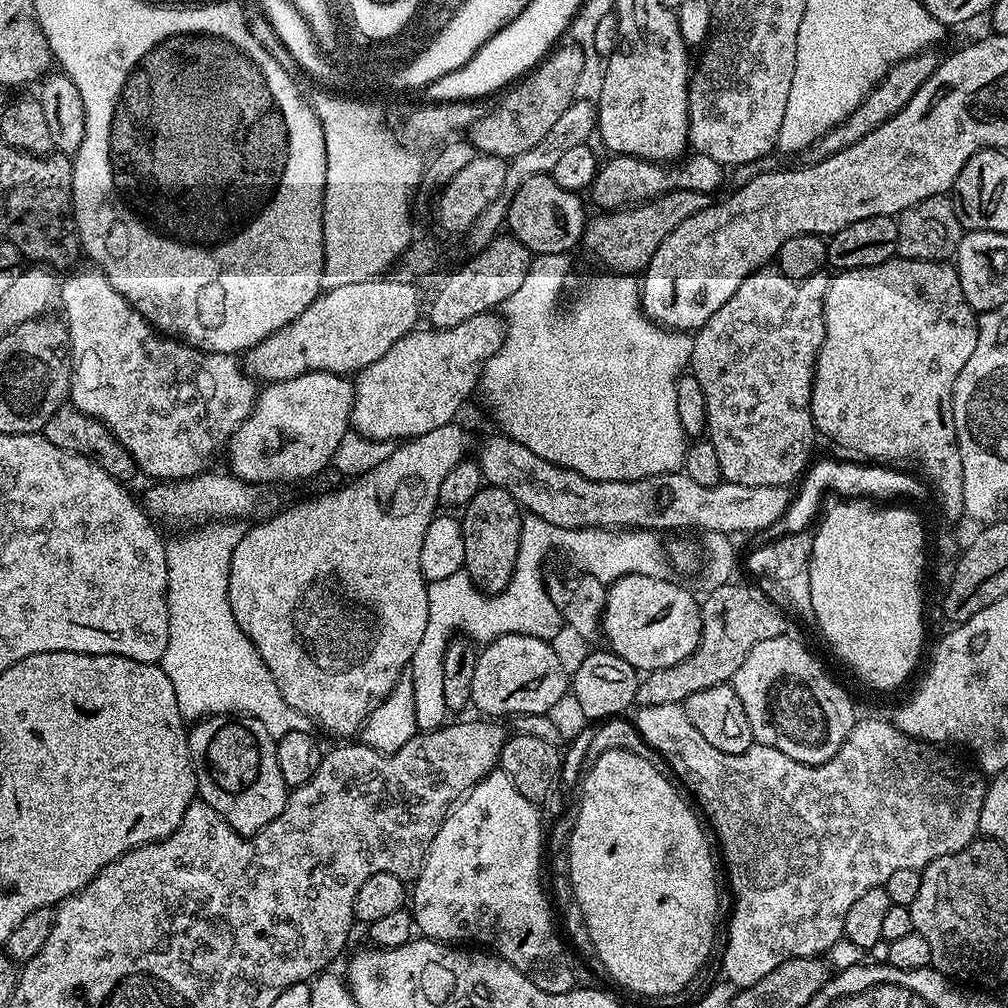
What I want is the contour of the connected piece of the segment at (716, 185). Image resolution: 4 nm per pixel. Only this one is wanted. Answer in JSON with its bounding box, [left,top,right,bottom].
[590,152,725,210]

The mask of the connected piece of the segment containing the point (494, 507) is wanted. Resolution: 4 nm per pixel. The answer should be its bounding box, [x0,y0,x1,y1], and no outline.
[460,487,521,596]

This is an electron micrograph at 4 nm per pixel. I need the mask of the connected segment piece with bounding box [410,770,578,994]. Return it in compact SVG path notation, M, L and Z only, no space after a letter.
M493 770L486 774L448 813L438 834L434 834L422 870L410 888L410 911L415 931L421 937L441 942L469 940L472 943L469 945L483 946L510 962L538 990L562 994L577 987L578 980L564 953L565 941L556 937L552 912L548 909L549 893L545 885L544 888L540 885L540 855L546 852L546 828L540 825L540 811L510 782L505 772Z

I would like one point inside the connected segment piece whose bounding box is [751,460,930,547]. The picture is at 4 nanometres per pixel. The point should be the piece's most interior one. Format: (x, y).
(851, 478)

